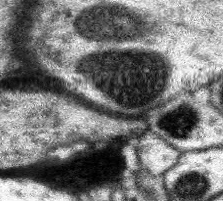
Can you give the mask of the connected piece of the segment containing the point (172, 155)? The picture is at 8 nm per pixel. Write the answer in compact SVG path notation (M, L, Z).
M148 129L136 138L135 146L138 165L145 168L151 177L161 177L177 161L180 154Z

